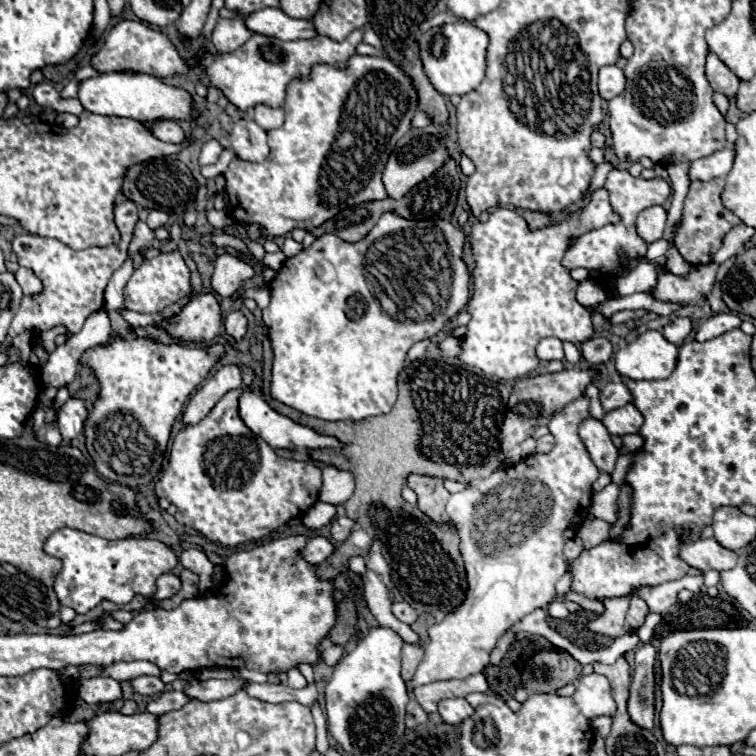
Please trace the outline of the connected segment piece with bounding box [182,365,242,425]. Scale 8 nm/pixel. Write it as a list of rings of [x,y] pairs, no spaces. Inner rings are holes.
[[[224,365],[220,367],[212,377],[204,381],[204,385],[192,395],[192,399],[186,405],[186,411],[182,415],[184,425],[198,423],[202,417],[208,415],[208,411],[216,405],[216,401],[228,393],[230,389],[242,387],[242,373],[238,365]]]

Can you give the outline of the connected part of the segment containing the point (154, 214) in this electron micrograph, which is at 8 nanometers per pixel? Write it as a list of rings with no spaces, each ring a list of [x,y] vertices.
[[[150,211],[150,215],[148,215],[146,223],[148,223],[148,227],[150,227],[150,229],[164,227],[164,225],[168,223],[168,213],[164,213],[164,211]]]

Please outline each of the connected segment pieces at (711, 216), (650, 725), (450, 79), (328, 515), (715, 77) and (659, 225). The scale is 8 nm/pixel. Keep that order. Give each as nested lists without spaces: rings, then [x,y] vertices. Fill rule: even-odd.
[[[724,179],[690,183],[690,191],[684,199],[684,211],[682,211],[682,219],[674,239],[676,249],[690,265],[702,265],[702,263],[714,261],[714,253],[720,249],[724,235],[740,223],[740,219],[722,205],[720,201],[722,189],[724,189]]]
[[[652,643],[636,649],[636,667],[630,683],[628,715],[642,729],[654,731],[654,691],[656,691],[656,649]]]
[[[448,23],[420,35],[420,57],[432,85],[444,95],[466,95],[484,79],[488,35],[472,23]]]
[[[318,501],[318,503],[312,505],[310,511],[304,515],[302,523],[304,523],[308,529],[320,529],[322,525],[330,523],[334,515],[336,515],[336,507],[334,507],[334,505]]]
[[[710,53],[708,61],[706,61],[706,77],[716,91],[724,93],[728,99],[736,97],[740,79],[714,53]]]
[[[648,207],[638,215],[638,235],[646,241],[658,241],[662,239],[664,227],[666,227],[666,211],[662,207]]]

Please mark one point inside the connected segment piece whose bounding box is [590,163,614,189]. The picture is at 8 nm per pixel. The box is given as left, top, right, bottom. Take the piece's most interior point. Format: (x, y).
(602, 170)

